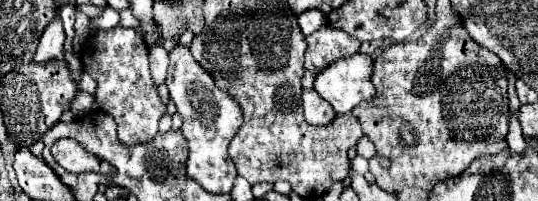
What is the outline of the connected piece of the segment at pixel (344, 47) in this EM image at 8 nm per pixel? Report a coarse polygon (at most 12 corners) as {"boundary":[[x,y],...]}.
{"boundary":[[332,27],[306,37],[304,67],[320,73],[360,49],[360,41]]}

